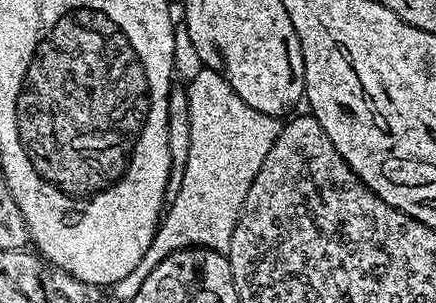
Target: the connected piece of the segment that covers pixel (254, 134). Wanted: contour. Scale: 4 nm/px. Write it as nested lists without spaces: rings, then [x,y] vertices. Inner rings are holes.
[[[207,68],[198,72],[198,76],[187,83],[189,108],[190,108],[190,152],[189,160],[186,162],[185,176],[182,179],[182,186],[178,189],[175,198],[167,203],[166,209],[160,220],[160,227],[156,229],[154,240],[150,244],[150,248],[146,248],[146,256],[144,262],[153,267],[162,260],[166,260],[168,254],[172,254],[175,250],[183,250],[189,246],[204,246],[207,250],[218,250],[227,252],[230,248],[230,240],[234,236],[234,228],[240,219],[240,213],[244,207],[246,200],[246,192],[250,192],[250,184],[254,180],[254,176],[258,176],[258,172],[262,168],[262,160],[266,160],[266,152],[270,152],[270,148],[274,148],[274,140],[278,140],[278,132],[282,125],[281,119],[271,118],[268,114],[258,112],[258,108],[250,108],[250,104],[246,104],[246,100],[242,100],[242,96],[238,96],[238,92],[234,92],[234,88],[230,88],[230,84],[216,70]]]

